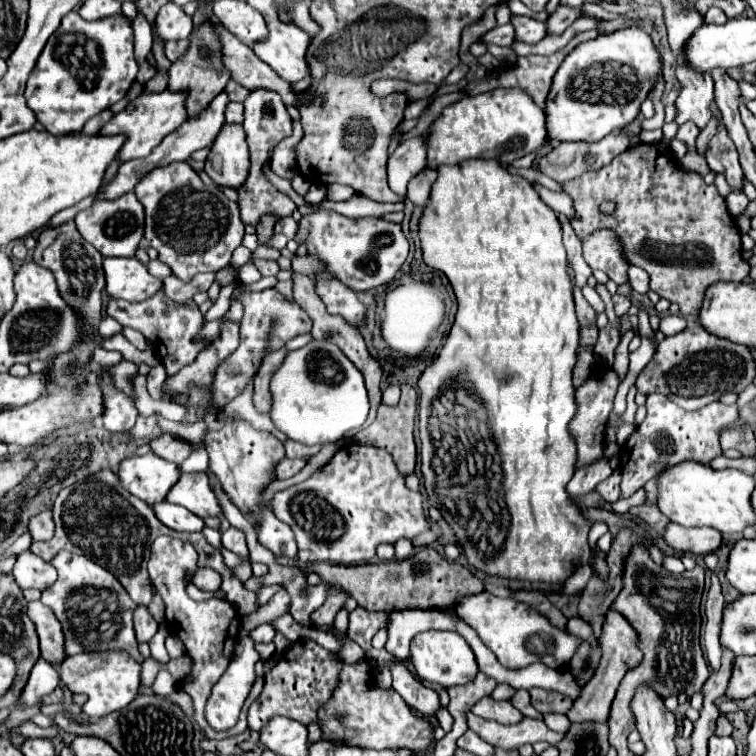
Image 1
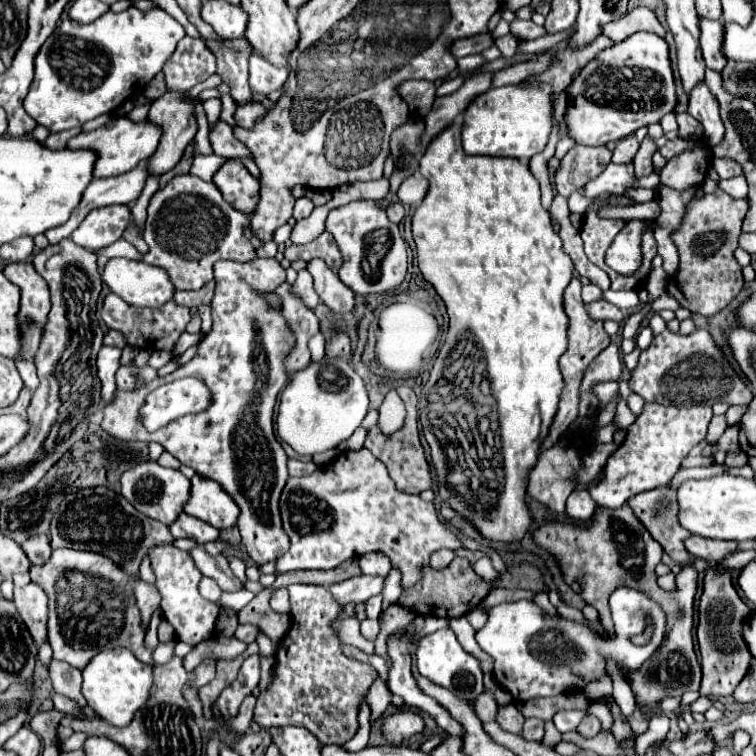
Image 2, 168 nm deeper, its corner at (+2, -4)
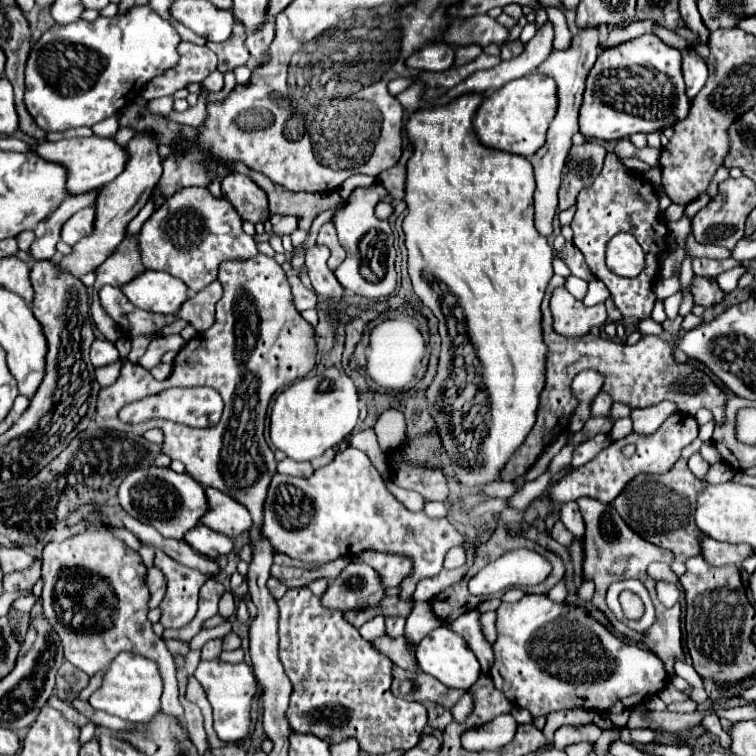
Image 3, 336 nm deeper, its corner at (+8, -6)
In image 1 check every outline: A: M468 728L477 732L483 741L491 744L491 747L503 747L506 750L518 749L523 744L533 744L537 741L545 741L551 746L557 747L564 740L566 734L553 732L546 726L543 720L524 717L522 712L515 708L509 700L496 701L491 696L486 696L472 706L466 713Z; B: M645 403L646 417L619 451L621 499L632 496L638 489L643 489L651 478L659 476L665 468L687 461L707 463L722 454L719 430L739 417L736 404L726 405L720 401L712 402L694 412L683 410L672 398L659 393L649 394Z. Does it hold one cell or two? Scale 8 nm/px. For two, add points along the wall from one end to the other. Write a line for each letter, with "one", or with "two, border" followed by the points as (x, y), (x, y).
A: two, border (471, 710), (478, 716), (504, 724), (515, 723), (524, 717)
B: one

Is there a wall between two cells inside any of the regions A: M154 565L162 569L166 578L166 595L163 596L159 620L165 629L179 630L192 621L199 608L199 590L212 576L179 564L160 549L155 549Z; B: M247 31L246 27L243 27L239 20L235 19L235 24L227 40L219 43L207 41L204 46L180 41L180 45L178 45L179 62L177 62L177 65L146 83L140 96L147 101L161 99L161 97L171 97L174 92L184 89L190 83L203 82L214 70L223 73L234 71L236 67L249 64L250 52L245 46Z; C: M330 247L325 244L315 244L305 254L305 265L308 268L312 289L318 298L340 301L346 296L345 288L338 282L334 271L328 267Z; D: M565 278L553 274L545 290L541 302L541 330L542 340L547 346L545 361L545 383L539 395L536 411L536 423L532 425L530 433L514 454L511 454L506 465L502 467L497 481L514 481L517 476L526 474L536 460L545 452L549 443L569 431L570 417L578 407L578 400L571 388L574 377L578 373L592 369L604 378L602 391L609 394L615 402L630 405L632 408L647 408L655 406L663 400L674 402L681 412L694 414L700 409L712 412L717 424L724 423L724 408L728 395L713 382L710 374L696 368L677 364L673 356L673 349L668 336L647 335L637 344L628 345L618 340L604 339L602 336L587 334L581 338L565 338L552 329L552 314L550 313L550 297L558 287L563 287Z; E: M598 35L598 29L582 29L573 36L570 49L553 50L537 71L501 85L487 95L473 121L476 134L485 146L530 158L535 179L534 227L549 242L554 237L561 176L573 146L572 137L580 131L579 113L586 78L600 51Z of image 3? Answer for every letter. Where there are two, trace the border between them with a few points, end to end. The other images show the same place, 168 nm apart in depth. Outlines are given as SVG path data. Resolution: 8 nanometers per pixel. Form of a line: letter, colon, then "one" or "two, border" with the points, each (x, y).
A: one
B: two, border (204, 45), (215, 55), (217, 69)
C: one
D: one
E: two, border (536, 71), (553, 80), (558, 104), (544, 142), (529, 157)

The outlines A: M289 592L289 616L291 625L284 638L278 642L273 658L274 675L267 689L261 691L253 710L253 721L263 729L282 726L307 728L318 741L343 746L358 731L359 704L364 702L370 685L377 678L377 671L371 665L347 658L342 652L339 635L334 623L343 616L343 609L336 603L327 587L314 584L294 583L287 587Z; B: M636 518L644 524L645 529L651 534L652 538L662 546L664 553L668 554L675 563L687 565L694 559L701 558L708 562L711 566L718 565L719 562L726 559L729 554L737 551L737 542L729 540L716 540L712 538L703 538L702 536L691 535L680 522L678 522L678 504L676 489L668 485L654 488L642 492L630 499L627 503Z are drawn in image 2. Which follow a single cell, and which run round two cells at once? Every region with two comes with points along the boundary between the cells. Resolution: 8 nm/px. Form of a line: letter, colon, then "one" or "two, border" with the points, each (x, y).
A: one
B: two, border (690, 534), (682, 543), (693, 559)

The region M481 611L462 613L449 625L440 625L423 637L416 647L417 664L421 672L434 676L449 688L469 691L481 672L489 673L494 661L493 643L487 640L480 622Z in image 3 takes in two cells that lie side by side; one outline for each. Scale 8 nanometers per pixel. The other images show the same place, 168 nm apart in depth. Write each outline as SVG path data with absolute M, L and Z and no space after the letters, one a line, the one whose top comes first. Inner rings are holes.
M474 609L471 612L462 613L460 617L449 623L452 631L466 640L471 652L474 652L481 666L481 672L489 673L494 661L493 643L487 640L480 622L481 611Z
M440 625L439 628L430 631L423 637L416 647L417 664L421 672L434 676L439 683L449 688L469 691L481 673L481 666L474 652L471 652L466 640L452 631L449 625Z

